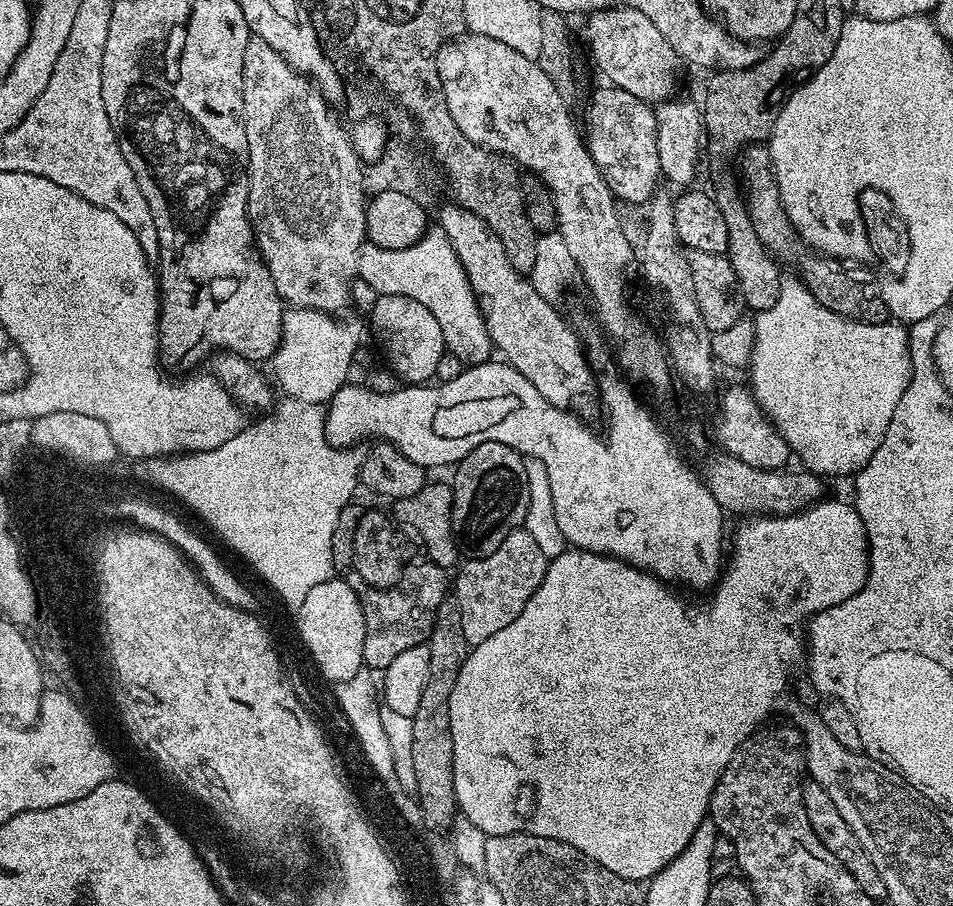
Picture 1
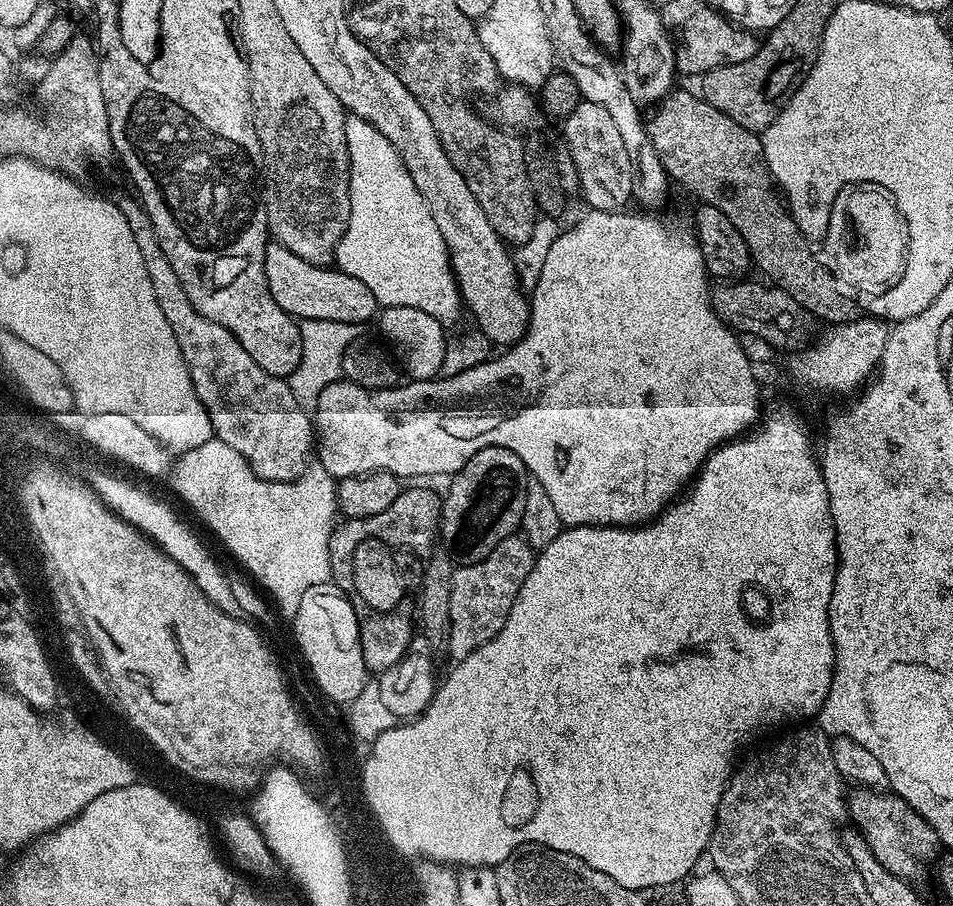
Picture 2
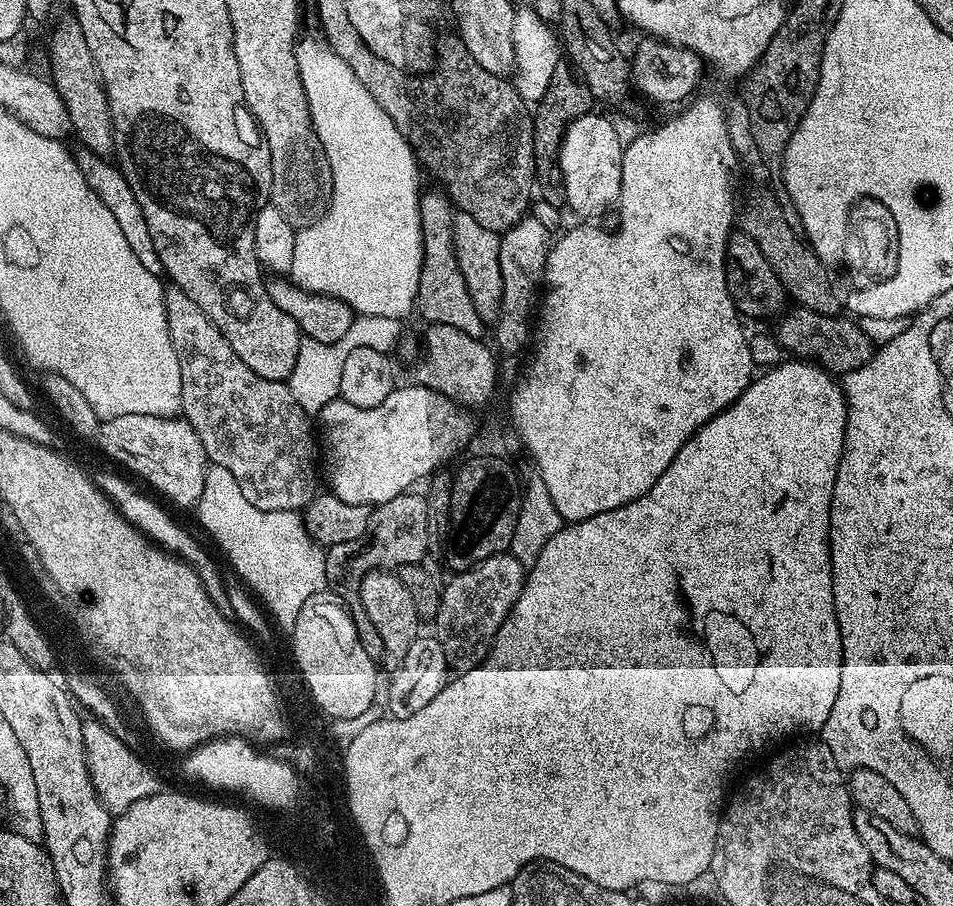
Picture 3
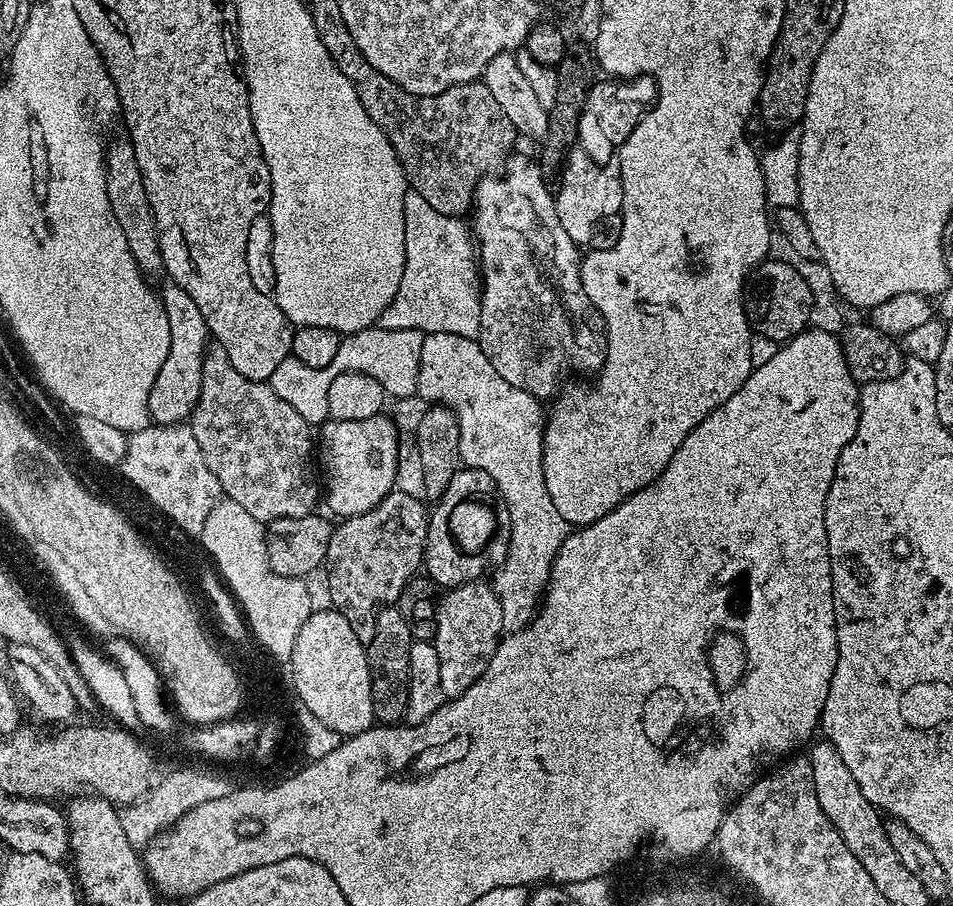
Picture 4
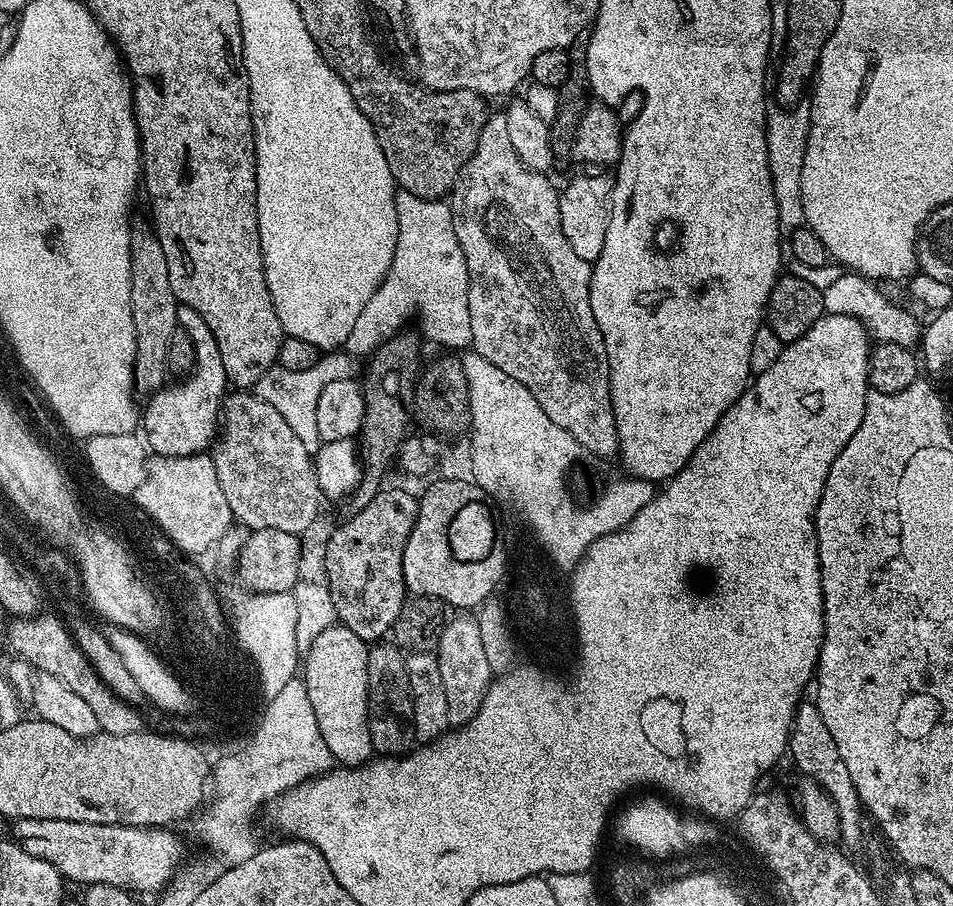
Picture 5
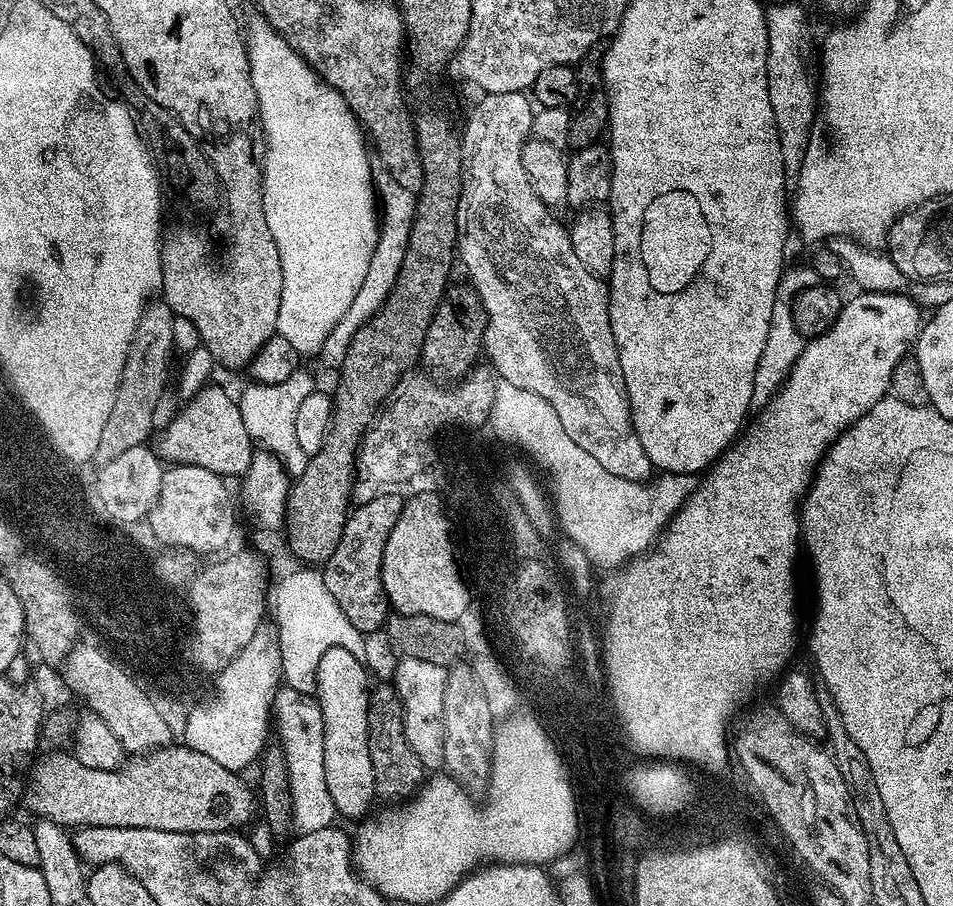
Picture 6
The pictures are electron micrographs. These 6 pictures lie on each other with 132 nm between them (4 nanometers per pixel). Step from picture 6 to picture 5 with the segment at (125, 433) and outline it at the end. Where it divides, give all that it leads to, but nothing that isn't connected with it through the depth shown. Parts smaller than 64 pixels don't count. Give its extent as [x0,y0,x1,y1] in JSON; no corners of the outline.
[130,223,178,394]

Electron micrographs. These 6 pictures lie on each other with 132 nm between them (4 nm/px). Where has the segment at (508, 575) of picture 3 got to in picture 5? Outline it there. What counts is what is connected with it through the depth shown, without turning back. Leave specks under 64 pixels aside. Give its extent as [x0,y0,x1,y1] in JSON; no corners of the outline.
[435,614,494,726]

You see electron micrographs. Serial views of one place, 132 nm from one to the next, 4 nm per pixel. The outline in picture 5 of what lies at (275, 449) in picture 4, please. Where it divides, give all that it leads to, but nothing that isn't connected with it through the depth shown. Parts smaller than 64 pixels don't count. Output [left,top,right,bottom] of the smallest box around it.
[210,390,322,534]

